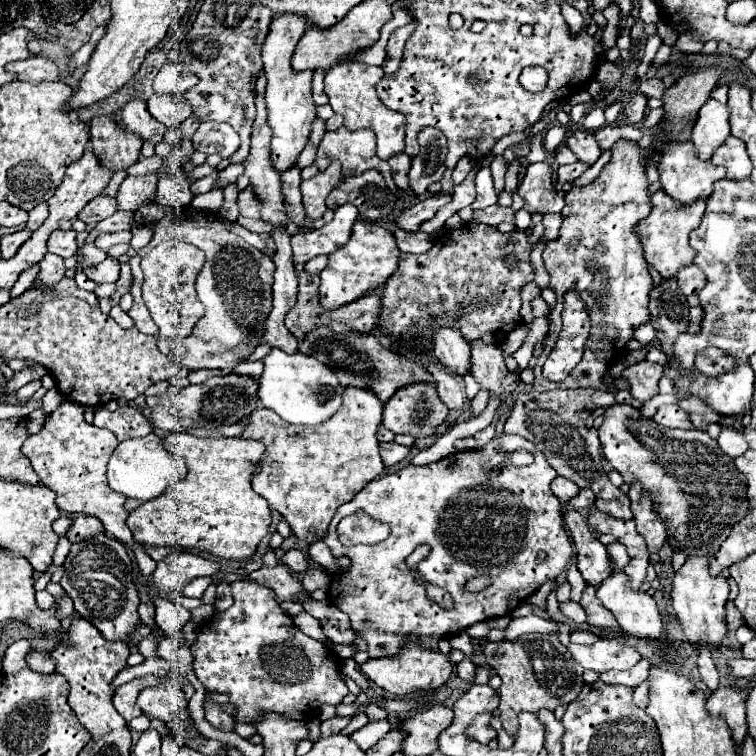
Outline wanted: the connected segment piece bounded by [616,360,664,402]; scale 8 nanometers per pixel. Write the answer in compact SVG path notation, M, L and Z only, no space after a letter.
M642 360L642 362L626 366L616 380L626 380L630 386L630 394L636 400L644 402L652 398L654 394L658 394L658 380L662 378L662 372L664 368L660 364Z

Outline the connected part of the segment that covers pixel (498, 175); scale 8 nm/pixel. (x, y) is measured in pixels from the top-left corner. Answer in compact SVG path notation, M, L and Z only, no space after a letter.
M498 154L494 156L492 164L490 164L490 170L492 170L492 178L494 178L494 188L496 192L504 190L504 174L506 174L506 162L504 162L504 156Z

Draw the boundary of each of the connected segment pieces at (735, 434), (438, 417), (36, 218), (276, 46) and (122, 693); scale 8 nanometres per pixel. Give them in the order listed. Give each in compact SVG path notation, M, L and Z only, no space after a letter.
M724 426L720 436L718 436L718 446L722 448L722 452L726 452L728 456L740 456L746 452L748 444L744 440L744 432L736 430L732 426Z
M416 382L398 388L396 394L384 404L382 424L394 434L408 434L414 438L422 438L422 436L434 436L436 428L446 420L446 416L448 416L448 408L440 400L436 388L428 382Z
M38 204L38 208L32 208L28 212L28 222L26 222L26 228L28 230L38 230L42 226L42 222L48 218L48 204Z
M280 14L274 16L270 22L270 32L262 46L262 60L264 60L264 74L268 80L266 86L266 108L268 108L268 122L272 126L272 160L278 172L296 164L298 152L302 152L308 134L310 134L310 120L316 116L316 106L312 102L312 70L294 72L290 58L292 52L306 30L306 20L300 14Z
M144 676L144 678L136 678L124 686L120 686L114 692L114 708L122 714L122 718L126 722L130 722L132 718L142 716L142 710L136 704L136 696L142 688L146 688L146 684L154 684L154 676Z

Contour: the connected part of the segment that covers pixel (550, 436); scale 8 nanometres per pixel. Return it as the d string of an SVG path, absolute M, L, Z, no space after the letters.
M554 388L548 392L522 392L514 400L514 410L506 420L506 434L520 434L526 440L534 442L540 452L546 456L548 464L568 480L574 480L580 488L590 488L596 494L596 508L618 520L632 520L630 498L614 486L602 466L602 452L596 428L586 428L584 420L578 416L584 410L596 410L604 404L614 404L614 394L594 388L574 388L562 390Z

